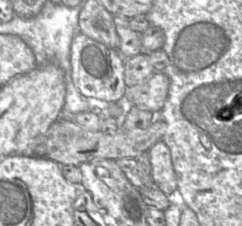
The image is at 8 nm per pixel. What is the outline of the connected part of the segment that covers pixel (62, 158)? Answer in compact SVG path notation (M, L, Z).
M156 114L152 124L141 133L126 133L123 129L120 129L114 135L104 134L99 131L87 131L70 120L59 118L45 133L34 138L21 155L50 159L61 166L77 167L83 163L99 159L114 161L124 158L136 159L142 152L148 152L155 143L161 141L165 130L166 124L160 118L160 114Z

